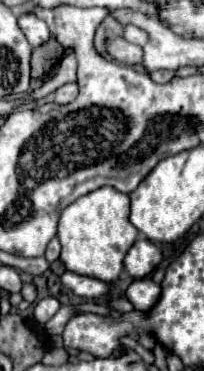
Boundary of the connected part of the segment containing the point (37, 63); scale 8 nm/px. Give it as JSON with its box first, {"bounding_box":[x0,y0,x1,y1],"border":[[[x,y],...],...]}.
{"bounding_box":[32,37,60,77],"border":[[[50,37],[44,45],[36,47],[32,53],[32,77],[46,77],[50,69],[60,59],[60,45],[54,37]]]}

